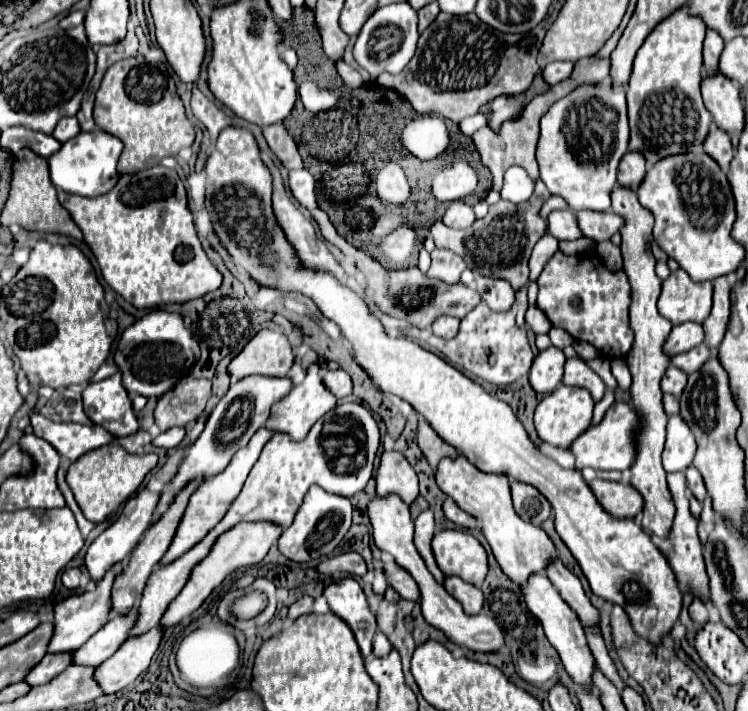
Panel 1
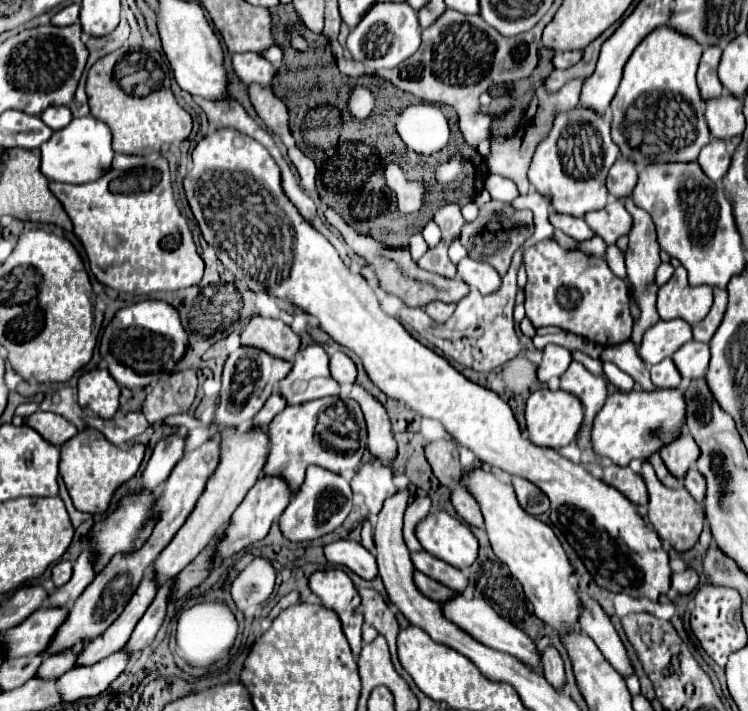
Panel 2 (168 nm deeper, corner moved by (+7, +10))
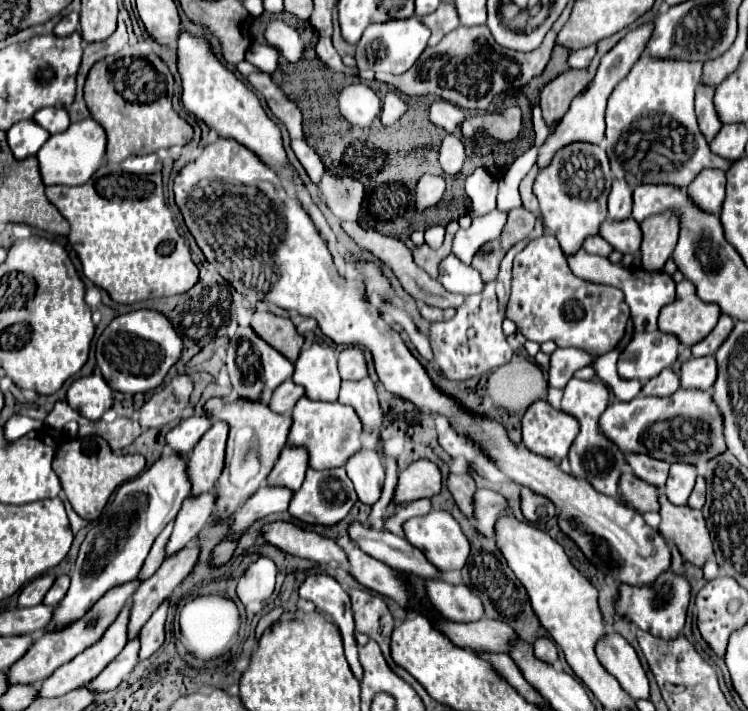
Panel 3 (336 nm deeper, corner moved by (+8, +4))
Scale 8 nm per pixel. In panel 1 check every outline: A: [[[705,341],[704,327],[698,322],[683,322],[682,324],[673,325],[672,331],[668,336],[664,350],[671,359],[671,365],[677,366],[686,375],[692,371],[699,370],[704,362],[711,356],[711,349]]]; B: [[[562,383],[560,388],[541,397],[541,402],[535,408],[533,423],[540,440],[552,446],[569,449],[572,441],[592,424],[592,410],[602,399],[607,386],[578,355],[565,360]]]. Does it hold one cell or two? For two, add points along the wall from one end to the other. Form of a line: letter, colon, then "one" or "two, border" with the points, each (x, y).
A: two, border (703, 342), (685, 351), (676, 353), (670, 358)
B: two, border (563, 384), (585, 387), (591, 393), (591, 397), (596, 403)

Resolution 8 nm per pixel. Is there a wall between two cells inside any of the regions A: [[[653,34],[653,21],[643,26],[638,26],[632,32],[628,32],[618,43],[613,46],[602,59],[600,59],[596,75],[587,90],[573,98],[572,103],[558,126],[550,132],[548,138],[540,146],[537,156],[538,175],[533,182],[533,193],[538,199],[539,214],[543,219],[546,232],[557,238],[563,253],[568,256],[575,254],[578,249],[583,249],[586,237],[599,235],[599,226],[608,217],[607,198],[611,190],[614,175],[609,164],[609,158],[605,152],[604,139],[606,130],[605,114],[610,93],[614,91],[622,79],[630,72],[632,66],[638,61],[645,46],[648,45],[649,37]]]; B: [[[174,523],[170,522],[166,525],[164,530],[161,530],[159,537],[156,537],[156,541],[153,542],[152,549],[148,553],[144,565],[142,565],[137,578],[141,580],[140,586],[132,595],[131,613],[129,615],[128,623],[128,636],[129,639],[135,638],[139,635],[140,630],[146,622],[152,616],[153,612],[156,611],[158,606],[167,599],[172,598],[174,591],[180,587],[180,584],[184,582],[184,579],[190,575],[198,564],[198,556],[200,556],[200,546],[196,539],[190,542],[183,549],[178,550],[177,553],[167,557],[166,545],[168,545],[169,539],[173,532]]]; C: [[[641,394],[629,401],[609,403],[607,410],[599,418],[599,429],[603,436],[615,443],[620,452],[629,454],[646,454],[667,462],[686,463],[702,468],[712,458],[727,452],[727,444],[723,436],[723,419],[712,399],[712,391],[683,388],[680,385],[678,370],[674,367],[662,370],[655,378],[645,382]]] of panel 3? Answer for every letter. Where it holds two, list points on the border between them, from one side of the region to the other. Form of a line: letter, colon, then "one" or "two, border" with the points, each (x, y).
A: two, border (603, 144), (589, 141), (570, 142), (557, 150), (551, 160), (539, 169)
B: two, border (167, 557), (149, 577), (141, 581)
C: two, border (680, 387), (666, 396), (641, 394)

